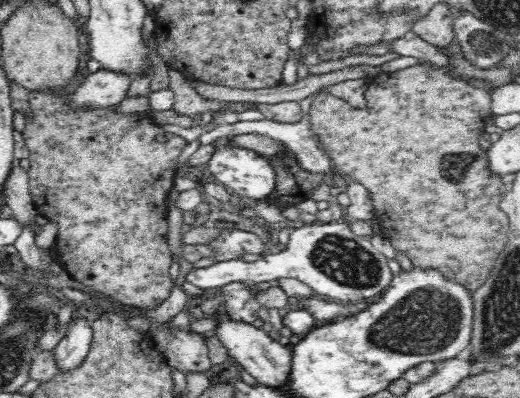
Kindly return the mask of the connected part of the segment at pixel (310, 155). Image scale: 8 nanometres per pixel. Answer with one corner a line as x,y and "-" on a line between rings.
263,119
262,121
239,121
231,125
221,125
221,127
213,129
213,131
207,131
207,133
203,133
198,139
201,141
201,145
209,145
209,143
213,144
216,142
217,139
252,133
266,135
273,140
284,143
288,149
294,151
294,155
296,155
300,166
305,171
312,171
313,173
322,171
327,174
331,171
331,163
327,156
325,156
325,153
317,146
317,141
313,139
313,133
311,133
310,123
307,119
296,123
280,123
267,119

